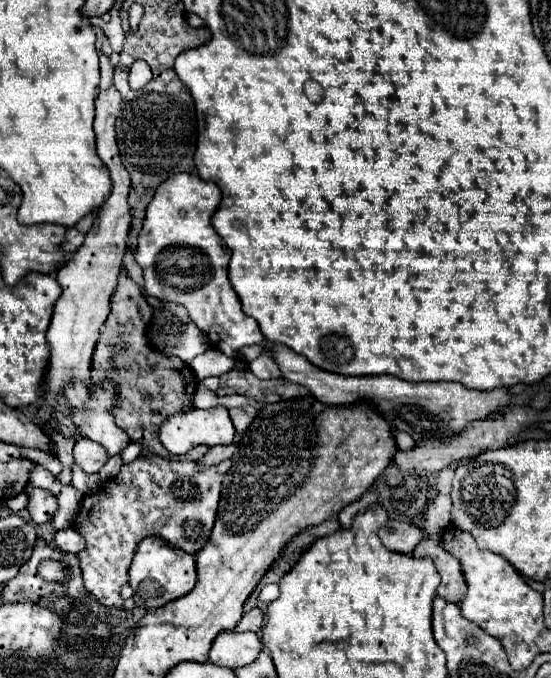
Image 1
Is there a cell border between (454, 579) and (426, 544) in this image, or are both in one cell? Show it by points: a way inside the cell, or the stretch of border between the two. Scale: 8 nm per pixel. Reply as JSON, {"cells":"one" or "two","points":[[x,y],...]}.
{"cells":"one","points":[[442,556]]}

